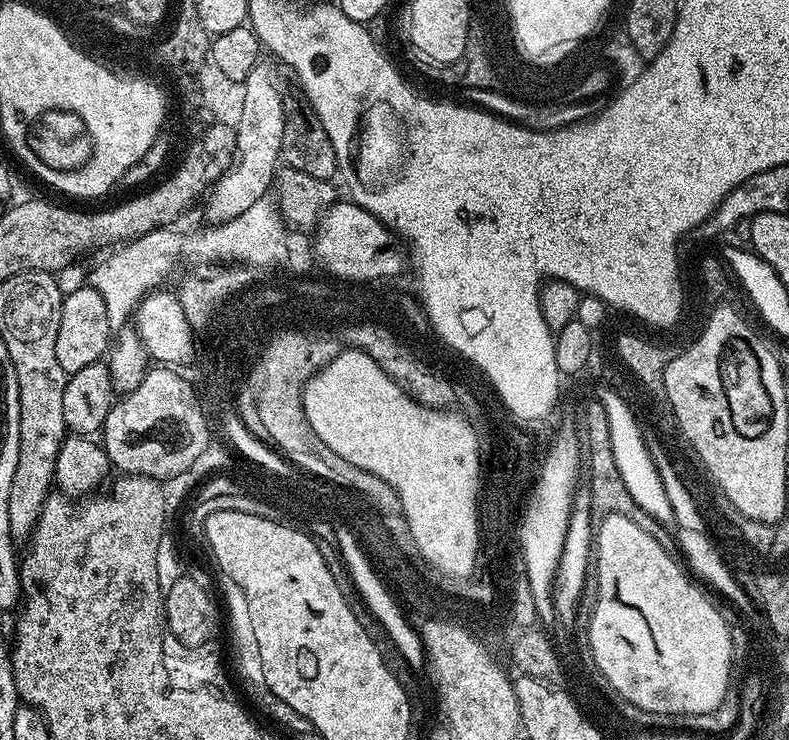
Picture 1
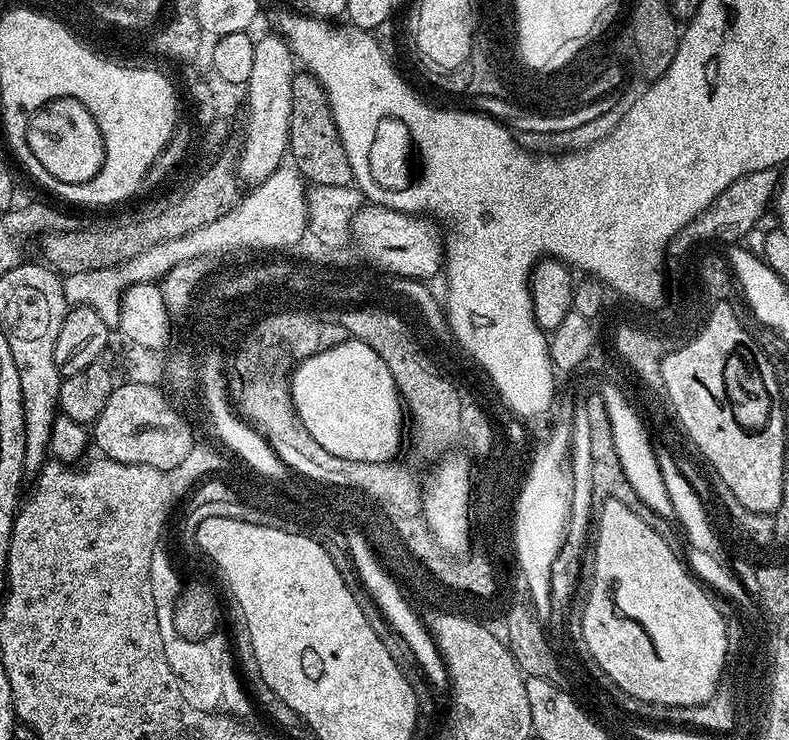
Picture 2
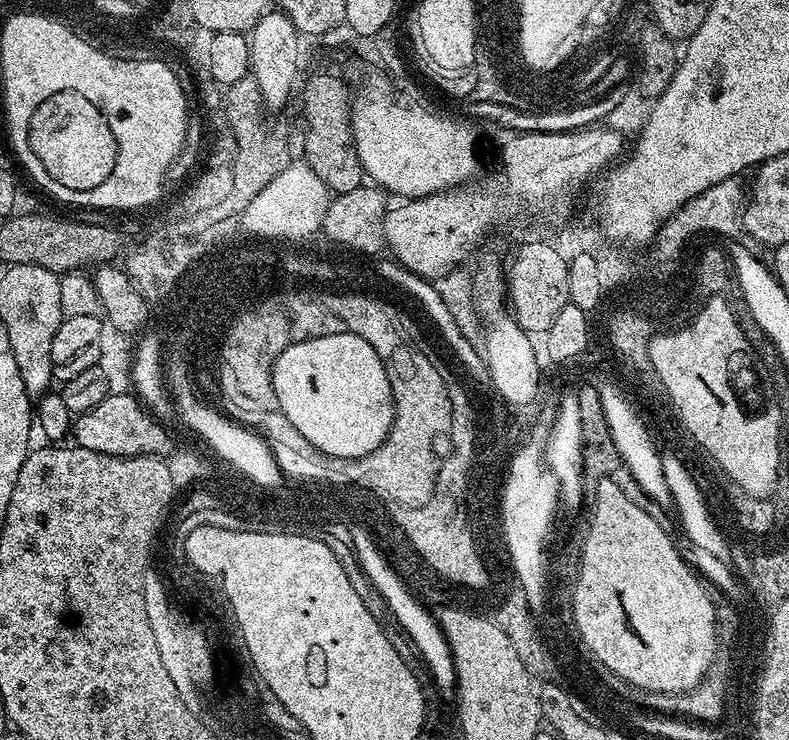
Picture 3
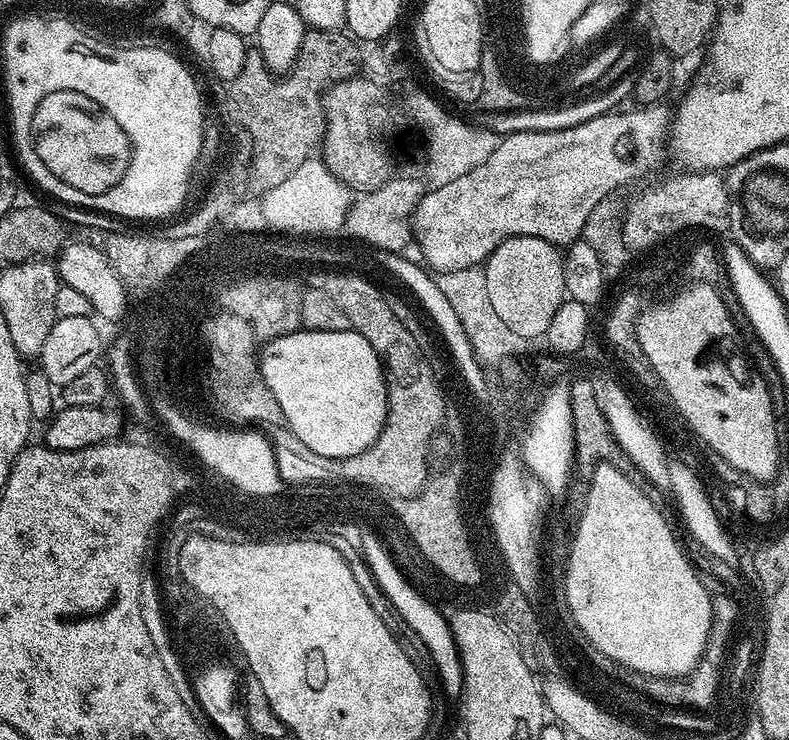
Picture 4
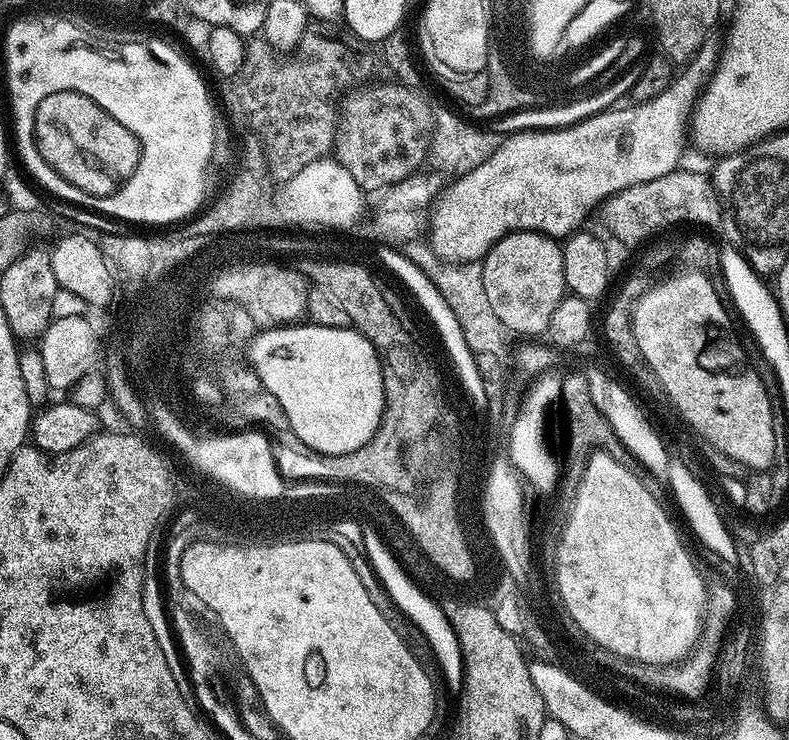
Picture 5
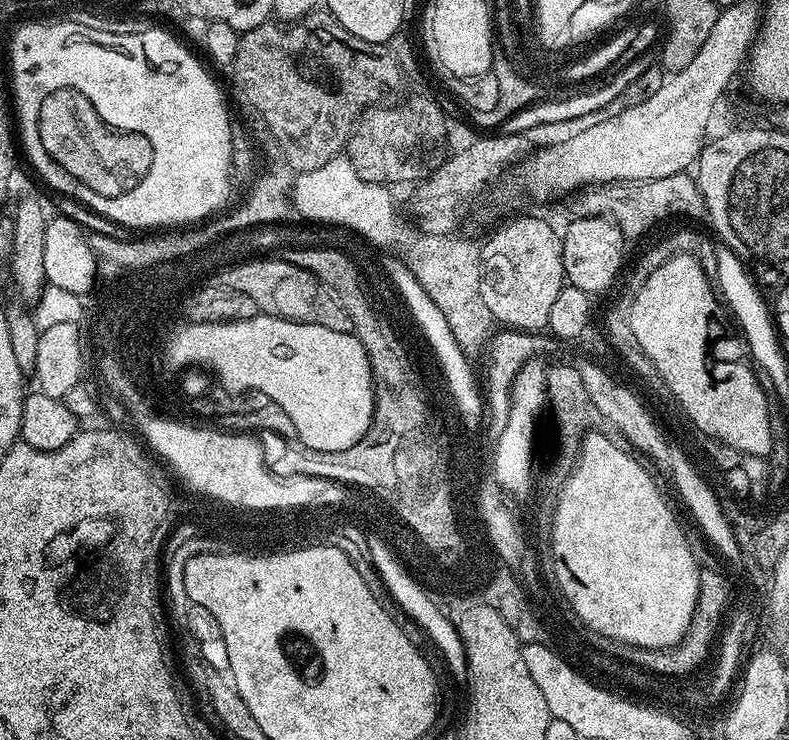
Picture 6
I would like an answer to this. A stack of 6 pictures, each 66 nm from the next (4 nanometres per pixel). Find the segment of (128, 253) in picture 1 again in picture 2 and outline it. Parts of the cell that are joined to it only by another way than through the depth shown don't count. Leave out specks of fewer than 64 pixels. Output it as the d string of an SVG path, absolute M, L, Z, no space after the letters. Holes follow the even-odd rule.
M168 240L164 244L156 244L146 248L142 254L124 264L102 270L82 270L78 274L63 277L66 302L72 308L89 308L94 310L106 322L109 330L119 329L120 299L131 284L150 284L164 278L172 268L176 268L189 258L189 245L184 240Z

